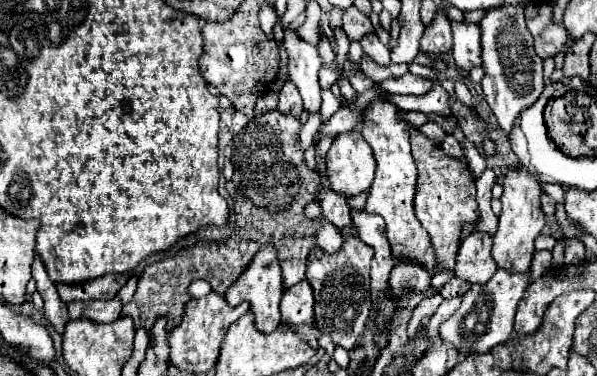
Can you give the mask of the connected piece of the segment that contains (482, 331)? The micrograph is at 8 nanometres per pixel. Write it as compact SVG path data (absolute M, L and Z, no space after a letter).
M501 268L495 272L495 276L487 284L473 284L469 292L463 296L463 304L459 306L459 310L439 328L443 334L443 340L449 340L451 344L455 344L461 356L469 352L487 352L493 346L507 342L513 332L515 308L519 300L525 296L529 286L531 286L531 270L507 272Z

